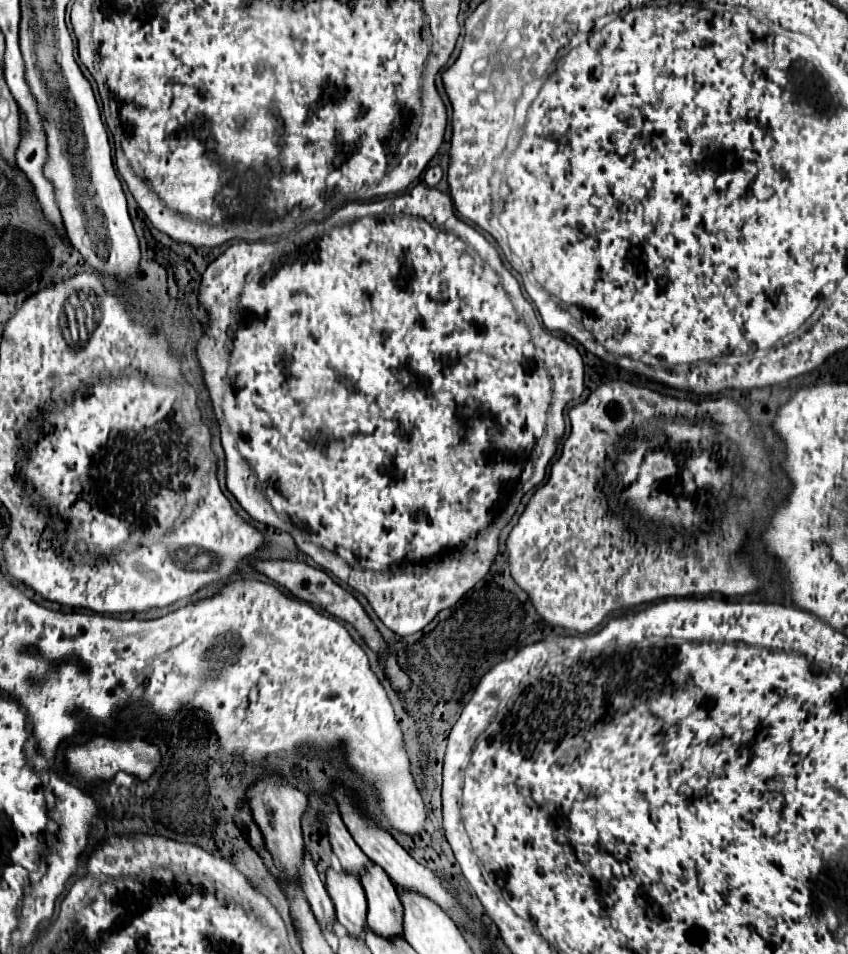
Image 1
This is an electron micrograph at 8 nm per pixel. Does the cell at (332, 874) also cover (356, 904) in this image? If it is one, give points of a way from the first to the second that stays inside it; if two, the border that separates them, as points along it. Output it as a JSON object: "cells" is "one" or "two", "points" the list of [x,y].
{"cells":"one","points":[[348,886]]}

